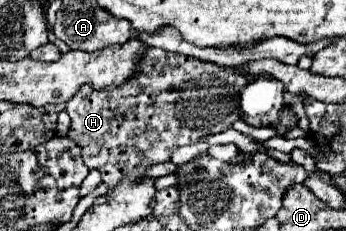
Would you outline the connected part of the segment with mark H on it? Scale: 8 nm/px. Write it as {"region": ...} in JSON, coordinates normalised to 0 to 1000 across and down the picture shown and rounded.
{"region":[[[431,208],[431,225],[419,234],[419,251],[408,260],[413,286],[402,286],[402,320],[384,329],[373,355],[361,355],[355,372],[321,372],[321,381],[303,381],[303,390],[257,390],[257,372],[246,372],[246,390],[234,390],[234,407],[223,407],[223,424],[199,433],[194,442],[194,494],[205,502],[205,554],[199,554],[199,597],[211,597],[234,649],[240,649],[240,701],[257,736],[286,736],[292,745],[292,779],[298,797],[309,797],[315,814],[332,814],[355,771],[373,771],[373,779],[390,779],[396,762],[408,762],[431,719],[442,710],[460,710],[460,701],[483,701],[494,684],[494,658],[512,649],[517,632],[540,632],[540,623],[564,623],[575,615],[587,589],[598,580],[627,580],[627,571],[645,571],[656,563],[679,519],[691,519],[691,398],[697,381],[714,364],[714,338],[702,320],[685,320],[685,312],[656,312],[656,303],[633,303],[621,312],[627,294],[616,294],[616,312],[604,303],[604,277],[598,268],[581,268],[581,260],[564,260],[552,242],[529,242],[529,234],[500,234],[500,225],[477,225],[465,208]]]}

